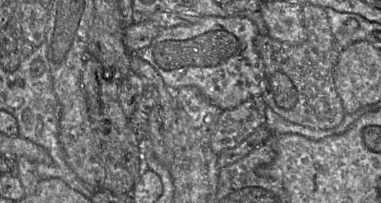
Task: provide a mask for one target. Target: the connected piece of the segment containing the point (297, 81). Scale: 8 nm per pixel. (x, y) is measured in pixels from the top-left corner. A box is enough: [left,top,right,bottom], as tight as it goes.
[254,19,359,130]

